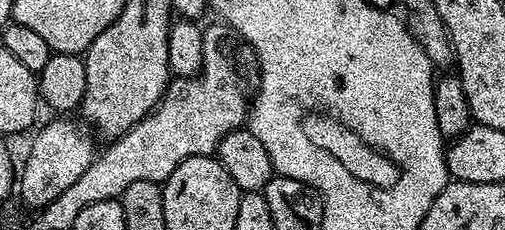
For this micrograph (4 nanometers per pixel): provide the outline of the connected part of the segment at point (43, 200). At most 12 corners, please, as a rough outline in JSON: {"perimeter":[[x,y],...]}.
{"perimeter":[[78,119],[34,133],[17,196],[32,210],[65,194],[97,155]]}

